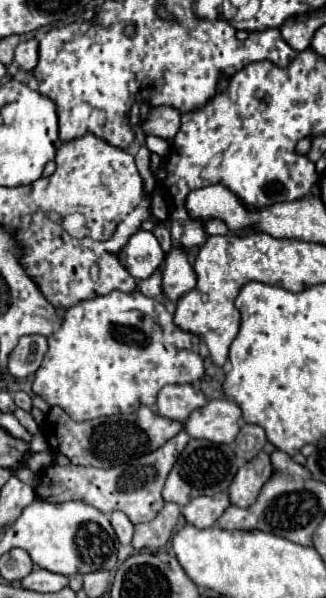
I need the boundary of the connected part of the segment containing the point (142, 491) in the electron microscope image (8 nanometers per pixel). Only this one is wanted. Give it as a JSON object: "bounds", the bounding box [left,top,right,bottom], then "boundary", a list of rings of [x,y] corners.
{"bounds":[35,430,189,524],"boundary":[[[183,430],[175,438],[171,438],[167,444],[157,448],[155,452],[149,452],[149,454],[133,460],[131,464],[121,464],[121,466],[113,466],[113,468],[105,468],[105,470],[93,468],[93,466],[75,466],[75,464],[57,466],[57,464],[51,464],[43,472],[39,472],[39,478],[37,478],[39,484],[37,484],[35,492],[45,502],[79,500],[79,502],[95,506],[103,514],[121,510],[129,516],[129,520],[133,524],[153,520],[157,516],[157,512],[163,508],[161,490],[163,490],[165,478],[171,472],[171,468],[177,460],[177,454],[185,448],[187,440],[189,440],[189,436]]]}

